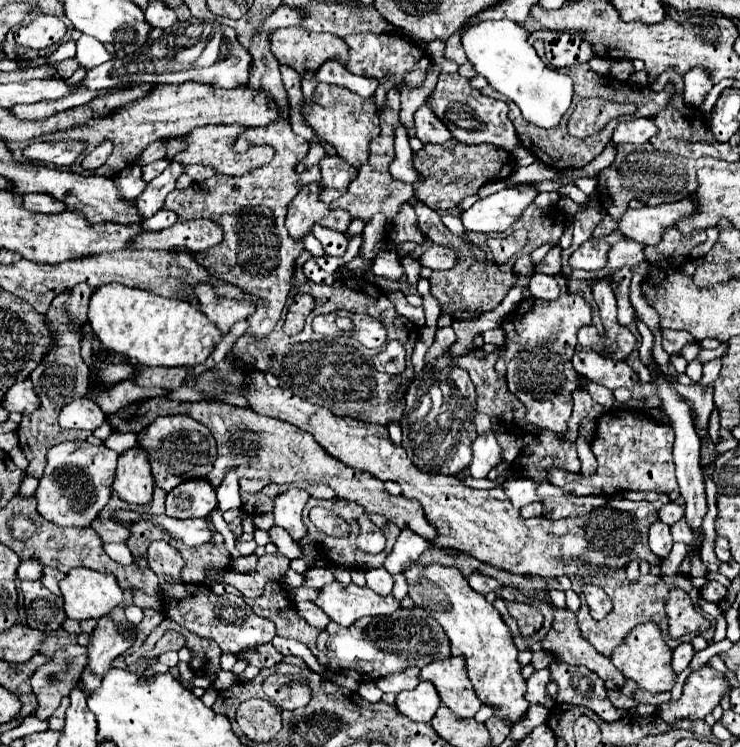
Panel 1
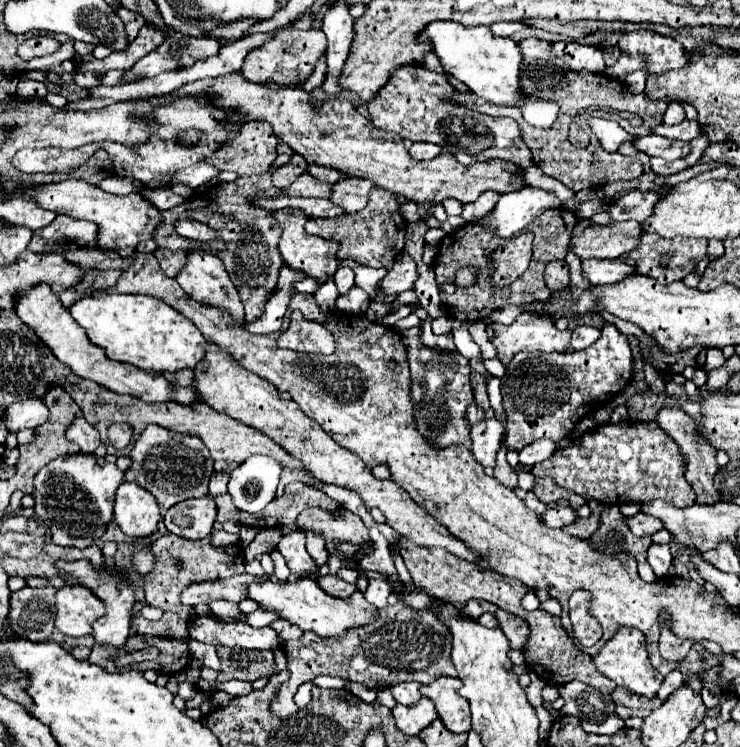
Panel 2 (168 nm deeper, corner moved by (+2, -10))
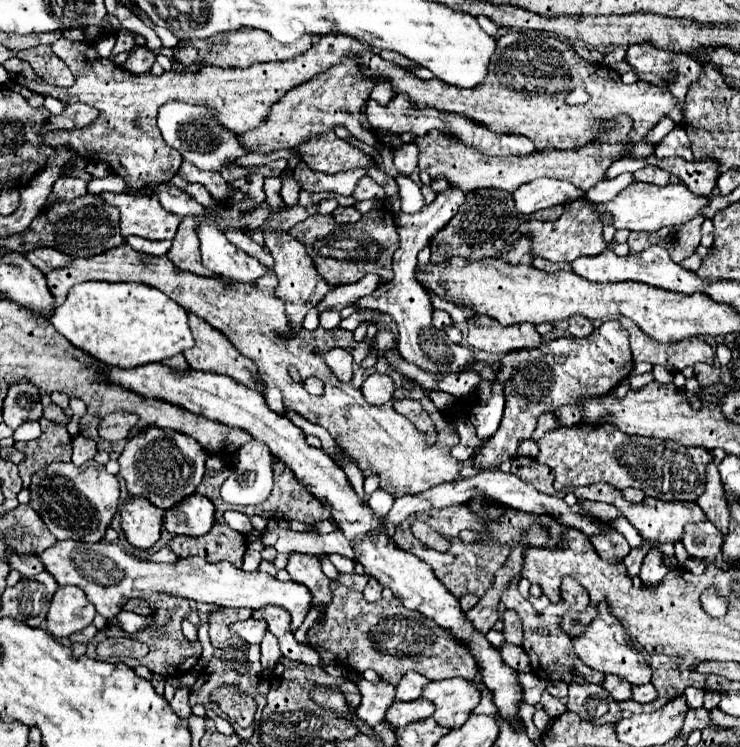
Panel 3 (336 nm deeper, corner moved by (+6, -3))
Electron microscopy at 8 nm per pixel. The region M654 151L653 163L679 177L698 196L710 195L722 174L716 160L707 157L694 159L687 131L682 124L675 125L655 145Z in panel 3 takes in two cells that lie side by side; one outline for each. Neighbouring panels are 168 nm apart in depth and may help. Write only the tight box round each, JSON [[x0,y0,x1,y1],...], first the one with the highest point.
[[653,125,693,160],[652,157,720,196]]

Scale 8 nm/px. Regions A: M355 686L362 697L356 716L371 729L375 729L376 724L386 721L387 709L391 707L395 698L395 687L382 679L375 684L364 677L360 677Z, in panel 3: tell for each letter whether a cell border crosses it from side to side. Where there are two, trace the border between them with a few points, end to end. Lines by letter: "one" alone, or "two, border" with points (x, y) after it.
A: one

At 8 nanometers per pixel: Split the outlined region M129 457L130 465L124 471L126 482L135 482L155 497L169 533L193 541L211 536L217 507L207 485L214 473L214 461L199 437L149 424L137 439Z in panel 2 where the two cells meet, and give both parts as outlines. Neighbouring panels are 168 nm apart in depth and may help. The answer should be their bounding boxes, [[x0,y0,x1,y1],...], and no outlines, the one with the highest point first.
[[124,424,214,513],[163,494,217,540]]

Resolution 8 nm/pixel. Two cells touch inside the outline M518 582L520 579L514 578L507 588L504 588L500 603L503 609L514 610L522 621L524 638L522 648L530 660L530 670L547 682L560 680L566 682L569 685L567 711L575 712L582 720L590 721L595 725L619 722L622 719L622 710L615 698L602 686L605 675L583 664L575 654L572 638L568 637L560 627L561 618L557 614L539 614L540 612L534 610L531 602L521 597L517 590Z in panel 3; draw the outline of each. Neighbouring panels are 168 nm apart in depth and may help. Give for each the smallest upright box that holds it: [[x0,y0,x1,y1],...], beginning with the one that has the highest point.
[[500,578,605,685],[567,684,622,725]]

